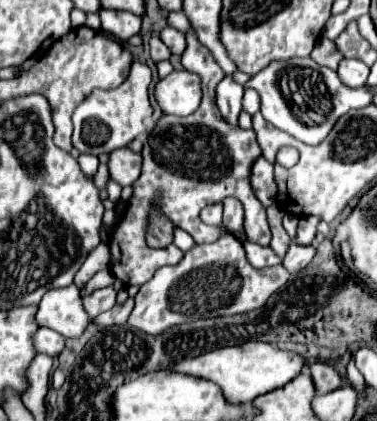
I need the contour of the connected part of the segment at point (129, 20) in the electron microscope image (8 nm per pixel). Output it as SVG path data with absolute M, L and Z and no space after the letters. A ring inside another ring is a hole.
M100 11L100 21L102 29L120 41L128 41L142 31L142 17L126 11Z

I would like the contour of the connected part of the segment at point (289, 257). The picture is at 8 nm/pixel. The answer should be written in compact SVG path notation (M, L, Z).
M292 243L288 253L286 253L286 257L284 257L284 261L282 261L282 265L290 273L298 273L298 271L302 271L312 261L312 257L314 257L314 247L312 245L302 247L302 245L294 245Z

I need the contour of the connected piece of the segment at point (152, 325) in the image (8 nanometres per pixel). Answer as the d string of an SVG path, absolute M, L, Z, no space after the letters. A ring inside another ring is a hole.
M226 233L212 245L194 245L194 249L184 253L184 259L178 265L158 269L134 297L136 305L128 317L128 325L146 335L162 335L166 329L180 323L246 313L262 307L288 277L290 273L282 265L254 269L246 259L242 243Z

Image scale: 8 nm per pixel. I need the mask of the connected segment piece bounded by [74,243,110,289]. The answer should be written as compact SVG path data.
M100 243L96 249L90 251L88 259L86 259L84 265L80 267L80 271L76 273L74 285L76 285L78 289L84 289L82 285L86 283L86 279L90 279L92 275L96 275L100 269L110 269L108 263L110 263L110 251L108 251L108 245L106 245L106 243Z

